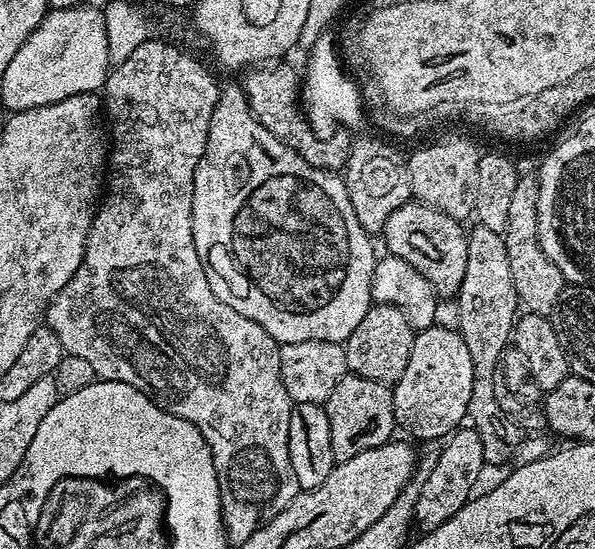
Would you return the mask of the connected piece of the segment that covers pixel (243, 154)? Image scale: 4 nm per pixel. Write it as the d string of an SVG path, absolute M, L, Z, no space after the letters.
M230 85L221 90L218 94L218 102L212 111L212 119L208 127L208 143L204 155L199 159L194 176L194 186L192 187L192 239L196 243L196 251L202 256L203 262L215 278L222 280L222 285L230 294L225 294L224 300L230 304L240 315L252 319L272 339L278 342L279 346L288 343L304 343L305 341L337 341L345 343L356 331L360 319L370 309L372 298L372 275L374 274L374 262L376 252L371 234L360 227L360 219L356 219L356 211L352 211L352 203L348 199L346 182L337 172L320 167L312 167L296 151L292 151L276 135L272 135L254 117L254 112L250 110L250 105L246 101L245 92L234 85Z

